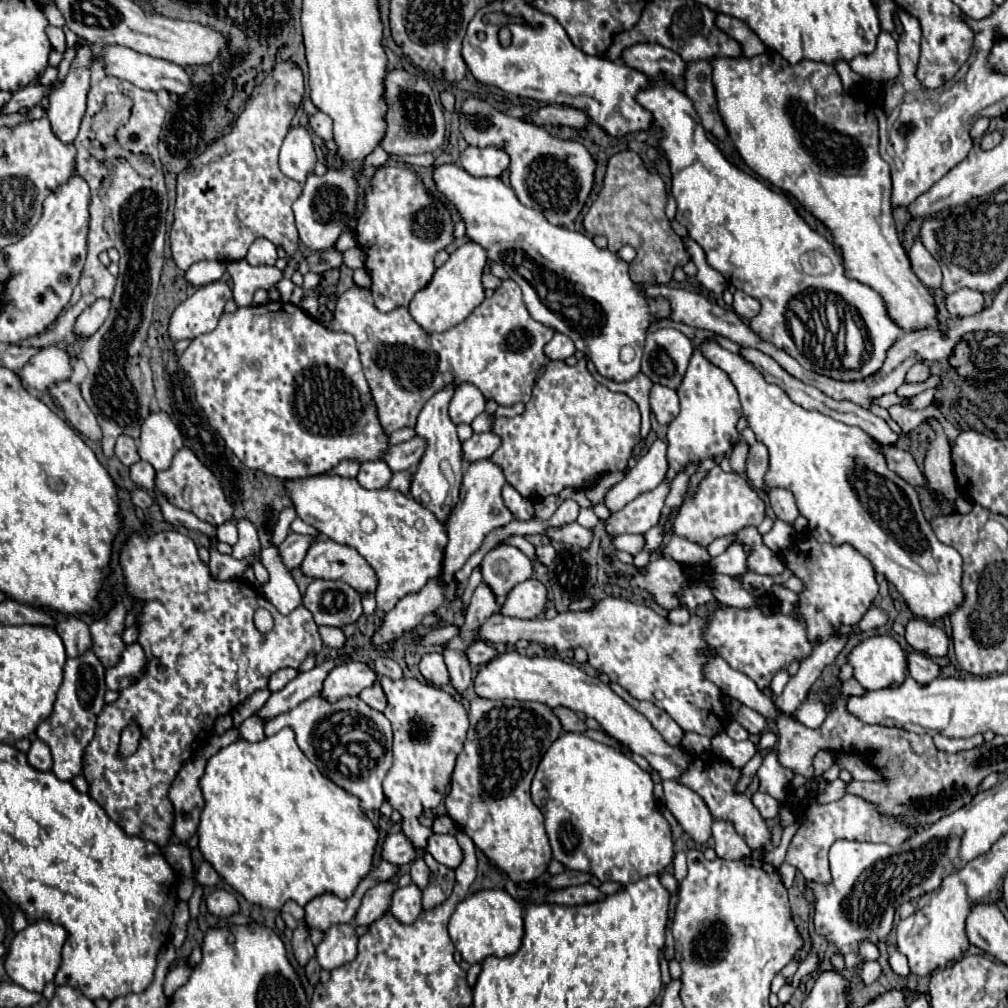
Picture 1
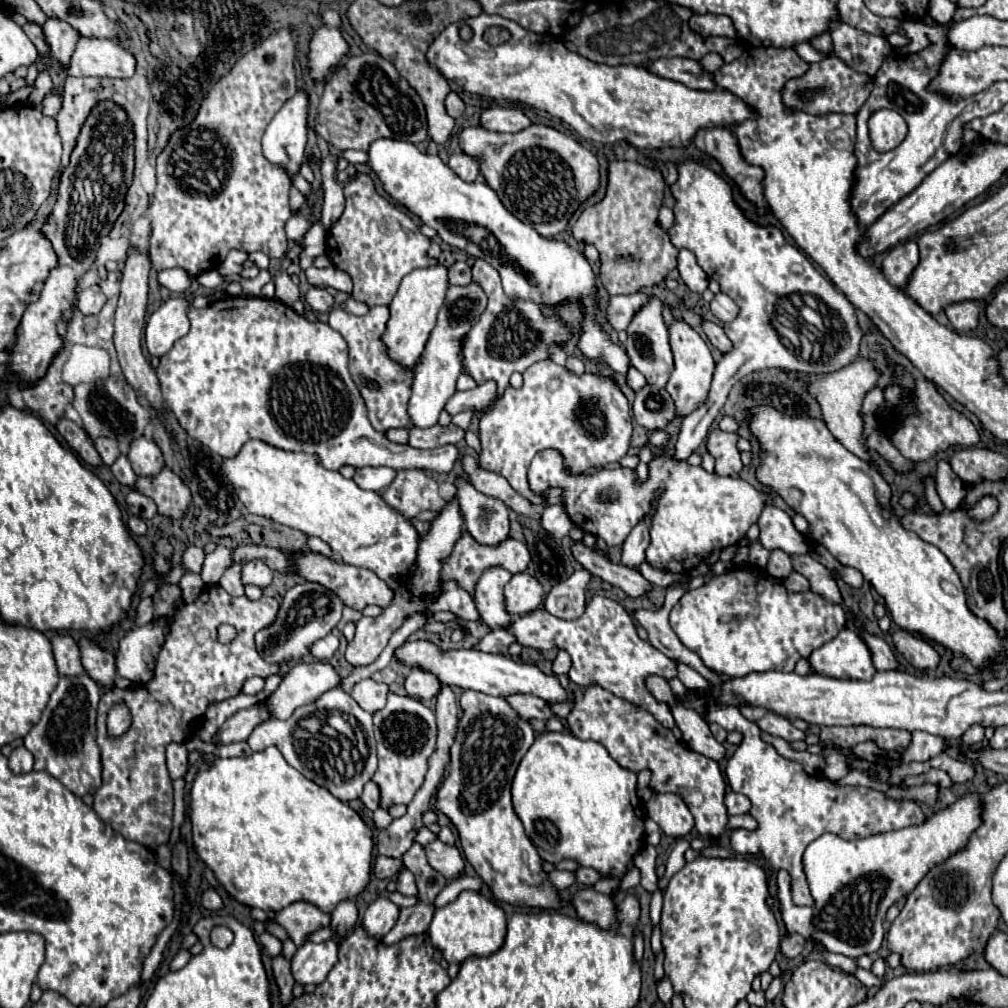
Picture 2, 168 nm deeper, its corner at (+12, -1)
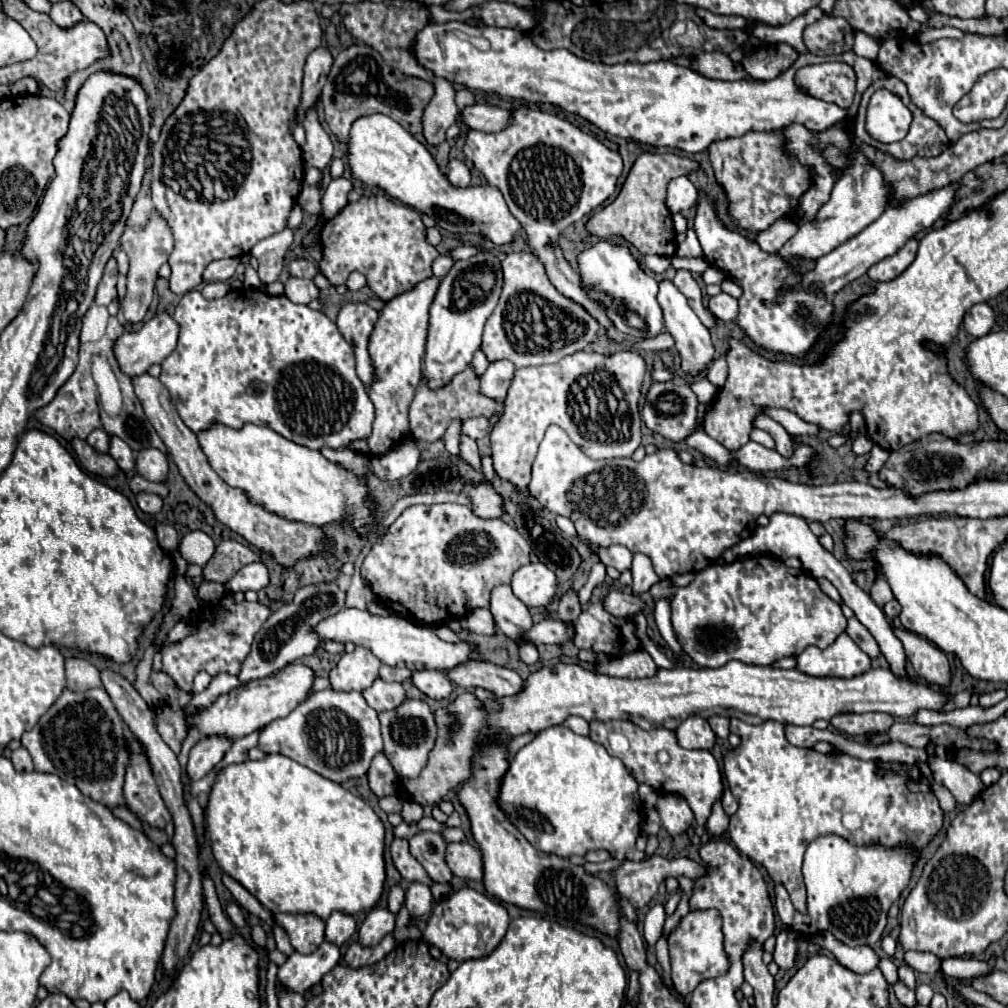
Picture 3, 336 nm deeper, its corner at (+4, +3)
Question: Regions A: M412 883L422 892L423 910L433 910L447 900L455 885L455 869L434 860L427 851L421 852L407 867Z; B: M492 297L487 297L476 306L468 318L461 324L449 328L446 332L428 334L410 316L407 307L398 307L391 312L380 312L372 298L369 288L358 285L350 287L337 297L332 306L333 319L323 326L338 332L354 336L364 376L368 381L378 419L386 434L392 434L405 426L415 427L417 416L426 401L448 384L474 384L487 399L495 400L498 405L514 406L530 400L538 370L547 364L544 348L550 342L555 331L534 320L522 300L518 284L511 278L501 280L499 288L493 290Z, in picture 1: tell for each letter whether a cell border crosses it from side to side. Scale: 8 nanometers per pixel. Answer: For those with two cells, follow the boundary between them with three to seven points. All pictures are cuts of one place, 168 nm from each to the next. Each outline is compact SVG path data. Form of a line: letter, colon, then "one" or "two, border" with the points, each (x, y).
A: two, border (420, 855), (430, 873), (428, 883), (421, 891)
B: one

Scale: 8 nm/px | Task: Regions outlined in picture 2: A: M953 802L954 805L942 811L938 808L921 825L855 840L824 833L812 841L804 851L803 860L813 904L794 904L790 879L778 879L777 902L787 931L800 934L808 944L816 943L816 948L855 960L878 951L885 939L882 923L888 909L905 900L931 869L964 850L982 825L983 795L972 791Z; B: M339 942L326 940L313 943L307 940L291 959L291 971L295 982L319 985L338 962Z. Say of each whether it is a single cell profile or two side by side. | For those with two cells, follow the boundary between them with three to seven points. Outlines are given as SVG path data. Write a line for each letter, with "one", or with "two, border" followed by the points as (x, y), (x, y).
A: one
B: one

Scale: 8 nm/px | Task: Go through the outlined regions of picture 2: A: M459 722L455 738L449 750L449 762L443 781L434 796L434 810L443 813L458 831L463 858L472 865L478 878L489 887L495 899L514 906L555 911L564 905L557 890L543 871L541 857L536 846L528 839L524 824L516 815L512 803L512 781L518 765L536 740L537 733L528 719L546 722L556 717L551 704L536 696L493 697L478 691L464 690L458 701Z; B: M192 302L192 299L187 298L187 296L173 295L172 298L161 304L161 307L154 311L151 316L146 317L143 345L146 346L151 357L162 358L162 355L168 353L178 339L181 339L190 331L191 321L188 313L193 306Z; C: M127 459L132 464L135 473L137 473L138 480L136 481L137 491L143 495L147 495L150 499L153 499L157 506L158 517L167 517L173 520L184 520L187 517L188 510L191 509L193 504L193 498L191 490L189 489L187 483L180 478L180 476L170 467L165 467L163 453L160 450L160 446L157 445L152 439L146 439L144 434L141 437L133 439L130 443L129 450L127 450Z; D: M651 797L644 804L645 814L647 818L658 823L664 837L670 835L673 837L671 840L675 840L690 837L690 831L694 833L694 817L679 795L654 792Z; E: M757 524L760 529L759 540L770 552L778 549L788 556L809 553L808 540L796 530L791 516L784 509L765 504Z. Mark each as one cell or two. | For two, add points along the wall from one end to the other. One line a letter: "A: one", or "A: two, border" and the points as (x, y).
A: two, border (505, 698), (521, 716), (527, 719)
B: one
C: two, border (164, 465), (155, 474), (139, 476)
D: one
E: one

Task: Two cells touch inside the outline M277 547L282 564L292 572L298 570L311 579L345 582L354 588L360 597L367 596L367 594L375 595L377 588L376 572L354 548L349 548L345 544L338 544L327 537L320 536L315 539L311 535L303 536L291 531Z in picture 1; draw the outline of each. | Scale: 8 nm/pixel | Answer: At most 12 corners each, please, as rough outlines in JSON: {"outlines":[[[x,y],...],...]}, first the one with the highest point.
{"outlines":[[[290,531],[277,545],[288,570],[296,572],[315,537]],[[323,536],[298,572],[375,595],[376,572],[358,551]]]}

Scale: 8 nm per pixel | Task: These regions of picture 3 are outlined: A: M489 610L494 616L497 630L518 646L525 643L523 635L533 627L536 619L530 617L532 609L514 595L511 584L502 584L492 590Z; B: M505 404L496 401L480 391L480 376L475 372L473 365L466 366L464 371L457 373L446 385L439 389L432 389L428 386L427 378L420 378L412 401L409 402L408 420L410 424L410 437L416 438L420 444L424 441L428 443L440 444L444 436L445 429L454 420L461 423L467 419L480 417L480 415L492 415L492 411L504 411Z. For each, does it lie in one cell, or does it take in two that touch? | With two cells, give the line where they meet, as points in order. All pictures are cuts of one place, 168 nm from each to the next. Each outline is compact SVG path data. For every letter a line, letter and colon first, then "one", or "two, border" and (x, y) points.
A: one
B: one

